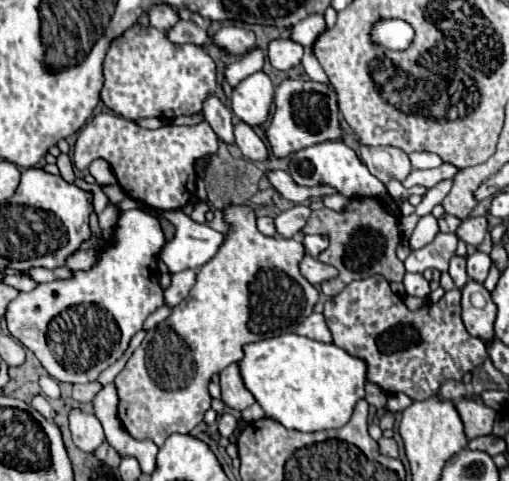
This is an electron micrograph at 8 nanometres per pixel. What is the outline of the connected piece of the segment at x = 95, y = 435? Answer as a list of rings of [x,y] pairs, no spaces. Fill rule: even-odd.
[[[85,409],[71,411],[69,427],[71,427],[73,443],[85,453],[95,453],[95,449],[105,441],[103,427],[101,427],[99,419]]]

